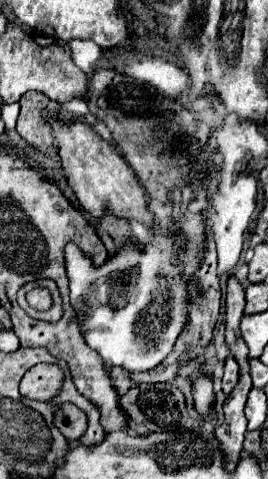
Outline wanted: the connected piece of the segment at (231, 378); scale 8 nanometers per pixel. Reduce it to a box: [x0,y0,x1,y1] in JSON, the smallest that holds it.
[223,356,239,394]

